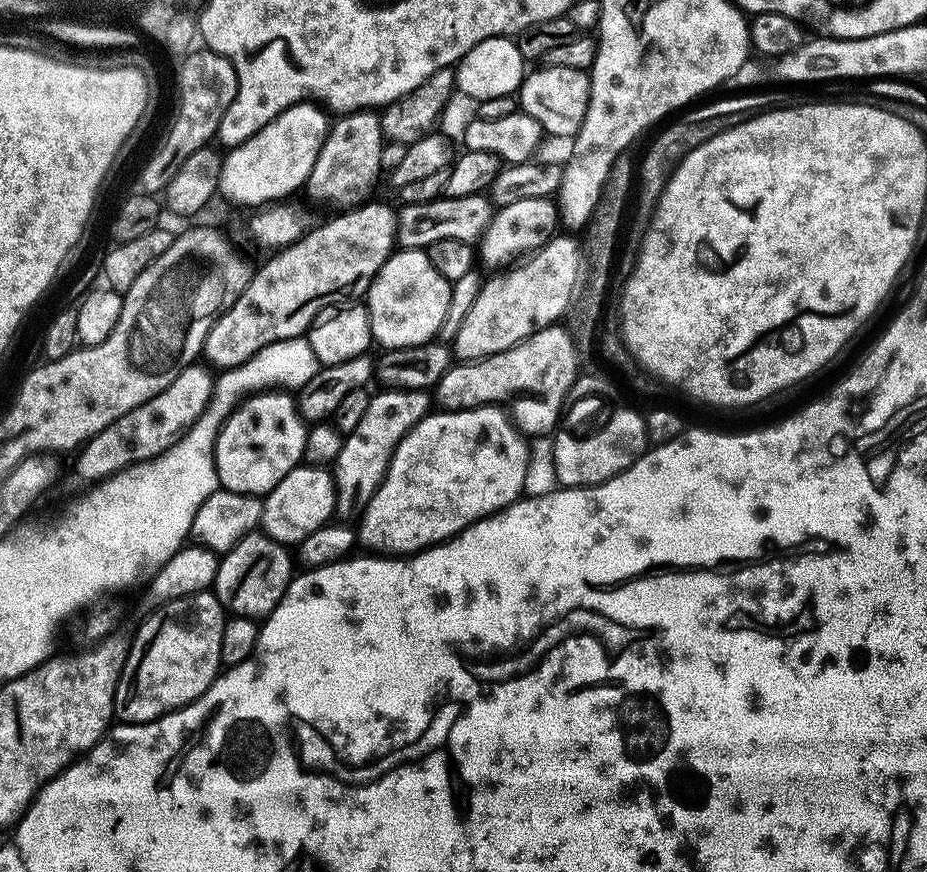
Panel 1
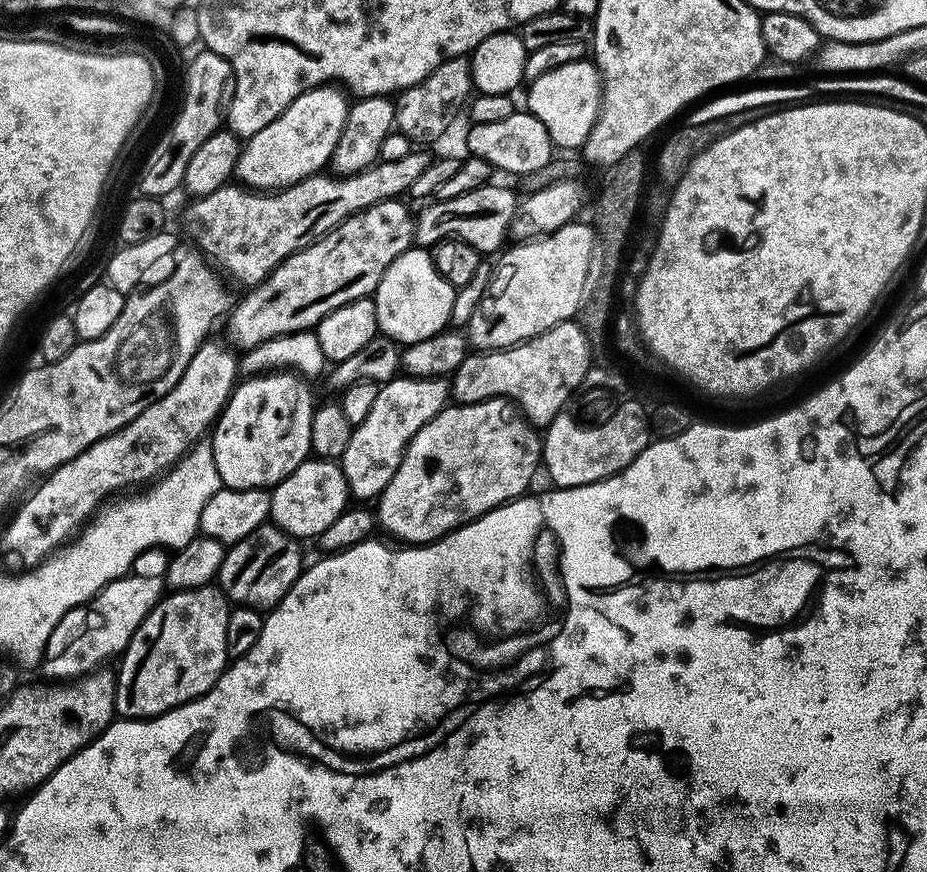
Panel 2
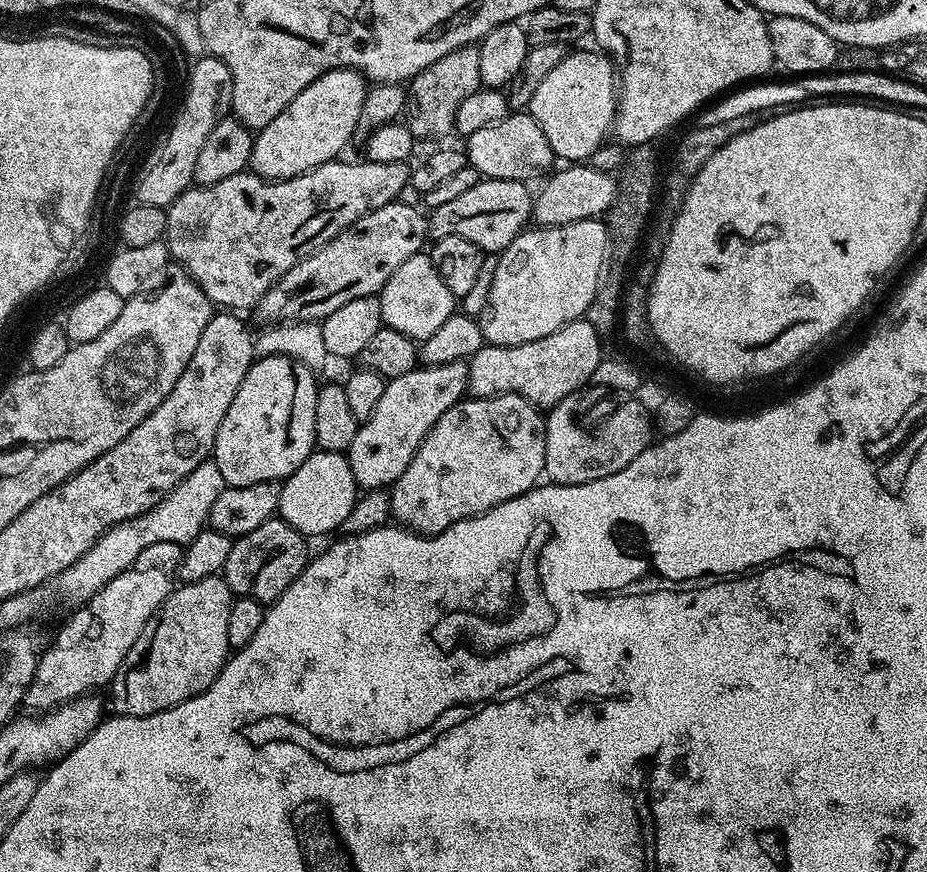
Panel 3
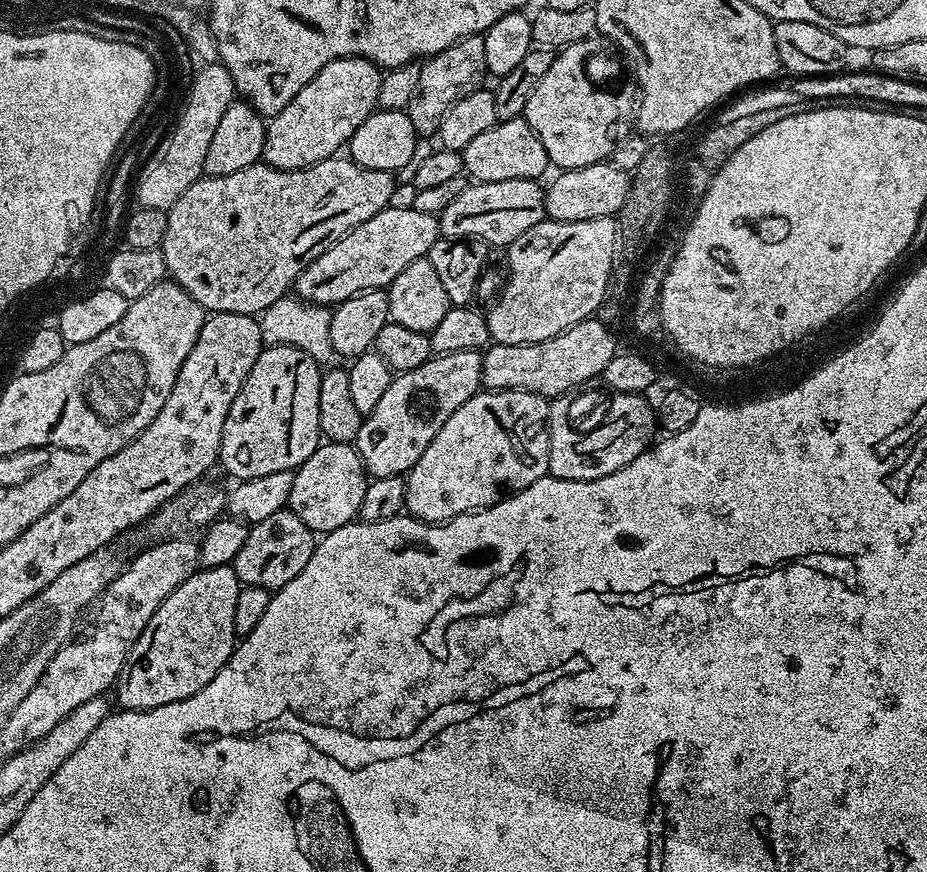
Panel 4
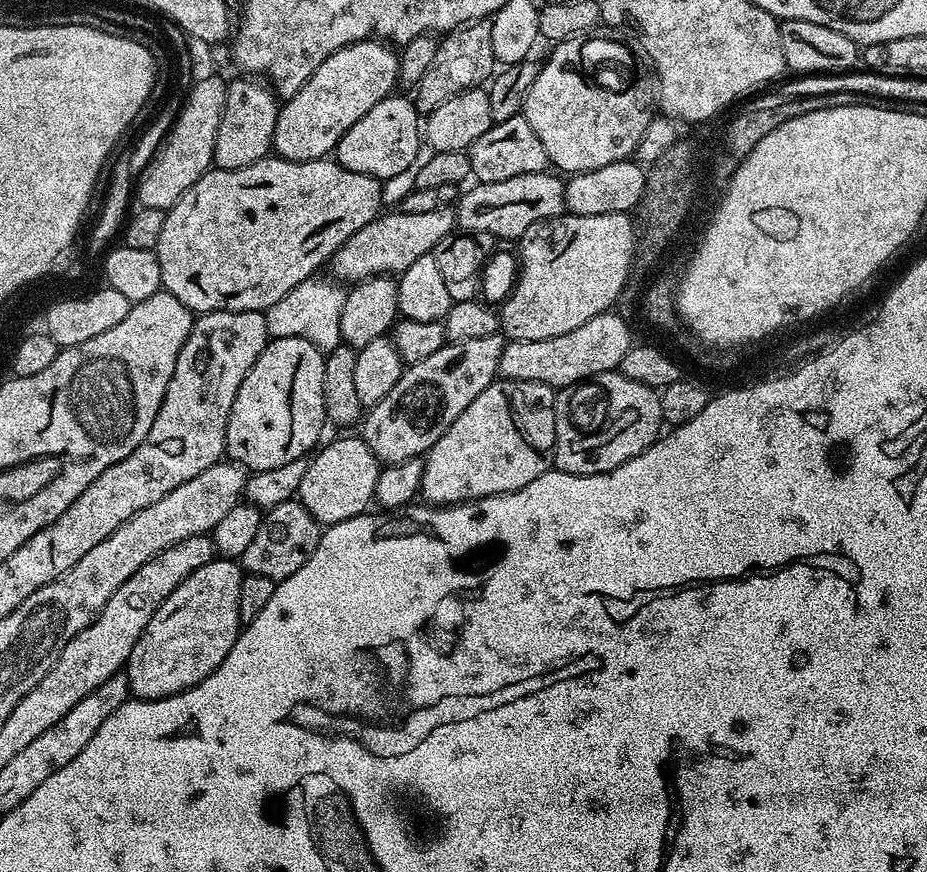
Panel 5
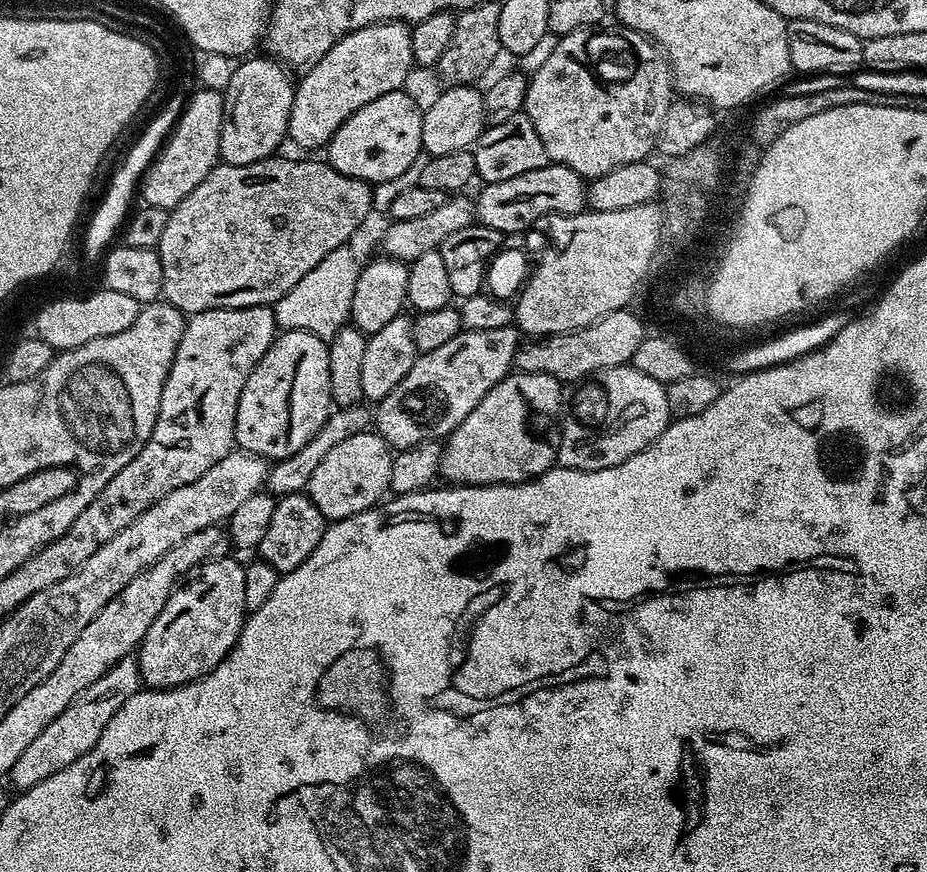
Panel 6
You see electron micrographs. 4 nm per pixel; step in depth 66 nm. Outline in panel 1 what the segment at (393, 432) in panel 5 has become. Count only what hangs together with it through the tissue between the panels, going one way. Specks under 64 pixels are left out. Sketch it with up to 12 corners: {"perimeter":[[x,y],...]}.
{"perimeter":[[419,388],[369,399],[334,465],[336,512],[370,502],[402,438],[430,412]]}

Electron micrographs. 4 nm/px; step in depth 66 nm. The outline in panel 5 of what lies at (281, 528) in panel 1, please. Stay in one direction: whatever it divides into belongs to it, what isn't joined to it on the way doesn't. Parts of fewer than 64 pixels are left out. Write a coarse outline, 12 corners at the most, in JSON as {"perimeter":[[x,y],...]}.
{"perimeter":[[363,438],[325,443],[298,499],[321,526],[365,515],[382,465]]}

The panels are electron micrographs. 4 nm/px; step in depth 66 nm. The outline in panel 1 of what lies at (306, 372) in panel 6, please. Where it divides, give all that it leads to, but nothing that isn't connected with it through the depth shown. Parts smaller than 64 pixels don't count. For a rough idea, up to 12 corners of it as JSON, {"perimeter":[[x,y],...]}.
{"perimeter":[[263,390],[216,436],[220,488],[265,497],[304,460],[295,395]]}

